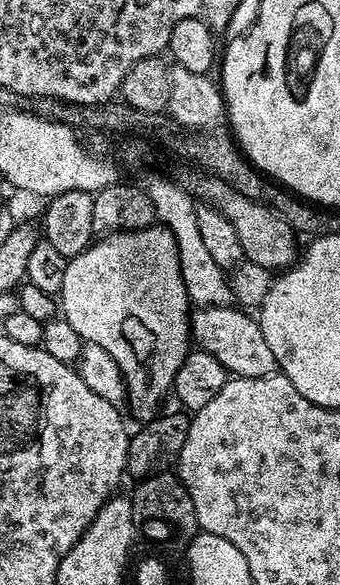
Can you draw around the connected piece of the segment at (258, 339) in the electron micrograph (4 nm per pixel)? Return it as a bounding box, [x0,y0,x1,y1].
[190,305,277,377]

